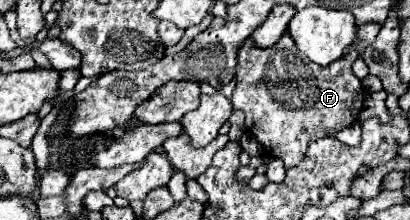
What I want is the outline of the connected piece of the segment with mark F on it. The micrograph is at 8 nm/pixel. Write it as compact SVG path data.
M288 32L272 48L256 48L248 38L238 52L238 84L232 104L246 114L246 130L260 142L264 152L280 158L284 168L292 168L304 160L310 142L332 136L334 130L358 120L366 96L360 80L352 74L352 64L358 56L360 52L350 52L332 66L320 68L298 52Z

